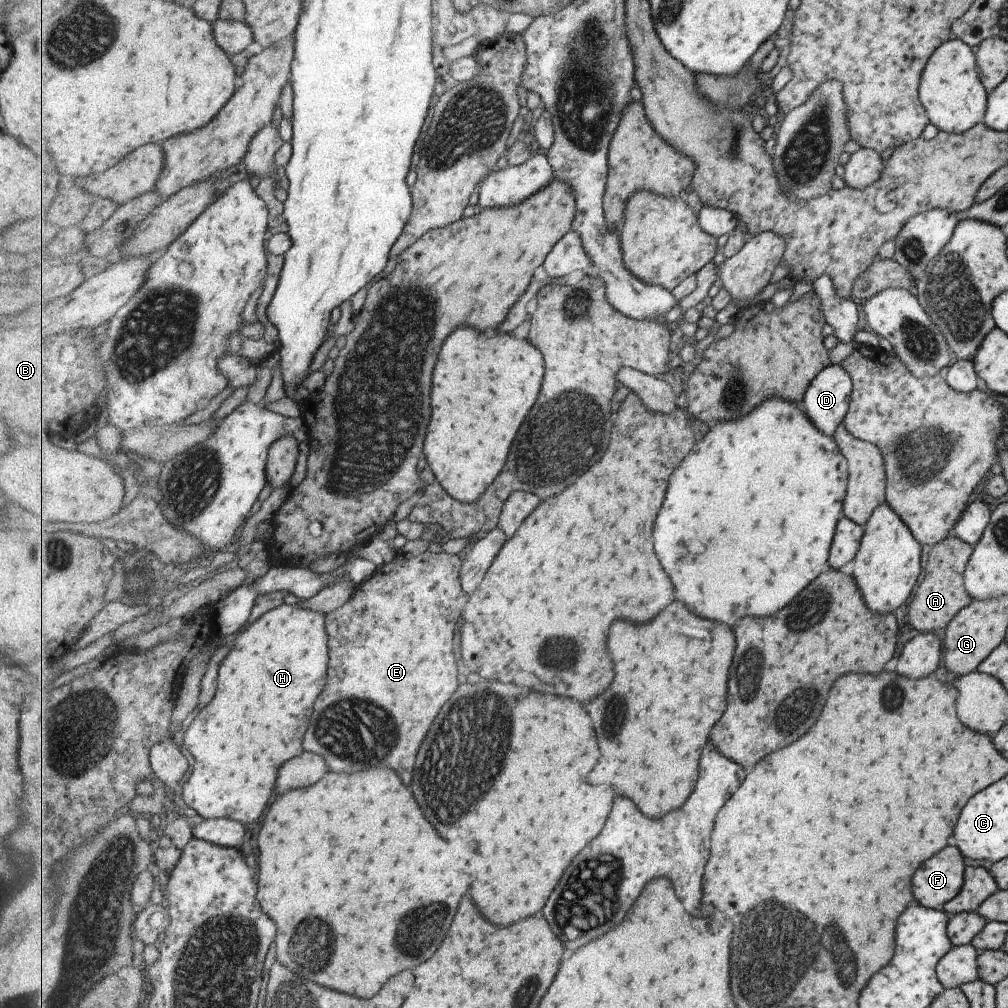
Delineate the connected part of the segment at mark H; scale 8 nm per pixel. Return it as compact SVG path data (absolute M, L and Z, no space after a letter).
M283 603L280 607L263 614L251 626L243 630L237 636L236 640L232 642L234 645L221 660L221 665L218 669L215 695L207 706L199 710L193 721L183 730L183 743L194 758L192 773L181 795L181 800L186 807L194 809L201 817L207 820L232 818L248 826L265 812L263 808L269 804L269 798L271 798L271 792L273 792L273 786L275 786L275 778L277 778L277 770L287 760L297 758L297 756L303 754L303 738L305 738L305 732L307 732L313 708L315 708L315 700L327 688L327 680L329 680L330 636L327 634L326 616L323 612L315 612L315 610L307 610L307 608L297 608L297 606L289 606L289 604Z

